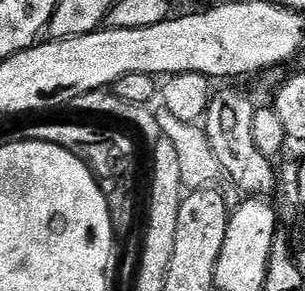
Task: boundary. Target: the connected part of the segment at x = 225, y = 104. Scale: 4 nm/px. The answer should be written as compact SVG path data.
M223 88L214 93L207 107L205 131L209 138L209 146L213 146L213 154L217 154L217 162L221 162L223 175L232 180L241 191L247 192L251 198L267 198L277 188L277 168L272 157L261 154L257 150L257 142L253 142L253 114L257 104L243 92L235 88Z

